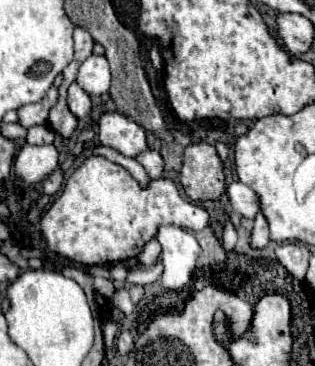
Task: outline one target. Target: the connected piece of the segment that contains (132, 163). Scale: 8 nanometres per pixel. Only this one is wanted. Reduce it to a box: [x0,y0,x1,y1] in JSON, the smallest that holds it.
[84,146,150,188]

